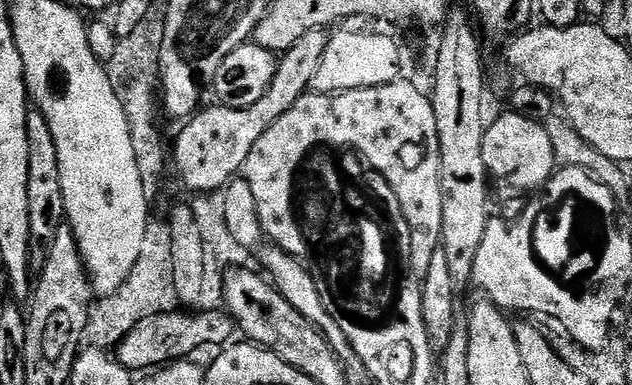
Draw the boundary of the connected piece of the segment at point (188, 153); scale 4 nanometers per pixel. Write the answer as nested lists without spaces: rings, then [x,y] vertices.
[[[315,28],[310,34],[302,34],[290,50],[279,57],[276,73],[266,90],[266,94],[249,108],[216,108],[205,107],[197,111],[183,125],[180,137],[176,140],[176,168],[180,171],[180,180],[193,194],[214,194],[228,184],[243,169],[246,158],[250,158],[250,150],[254,150],[254,142],[298,102],[305,92],[312,88],[314,74],[322,66],[322,58],[326,54],[330,36],[325,29]]]

